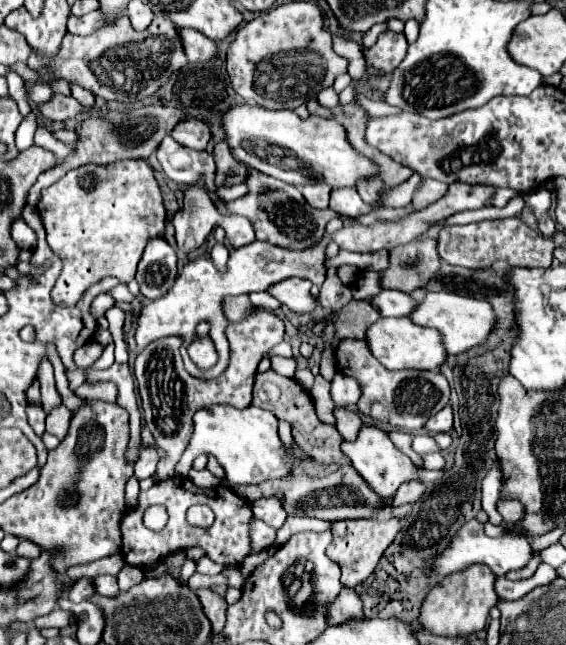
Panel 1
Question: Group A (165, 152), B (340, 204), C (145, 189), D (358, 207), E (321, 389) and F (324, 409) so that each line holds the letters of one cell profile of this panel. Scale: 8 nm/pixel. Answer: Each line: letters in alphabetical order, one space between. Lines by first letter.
A
B D
C
E F

